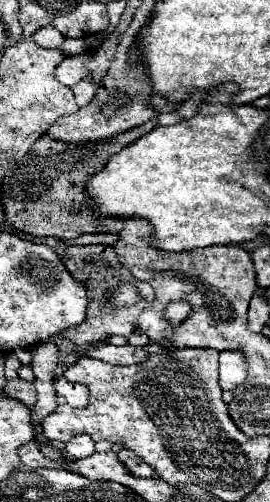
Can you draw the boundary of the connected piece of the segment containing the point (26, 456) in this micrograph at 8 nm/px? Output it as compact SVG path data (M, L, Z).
M30 441L30 443L22 445L20 451L18 451L18 457L20 457L22 463L28 465L30 469L36 469L36 467L48 467L48 469L54 469L54 467L56 467L56 465L52 465L54 461L48 461L48 459L38 451L36 441Z

